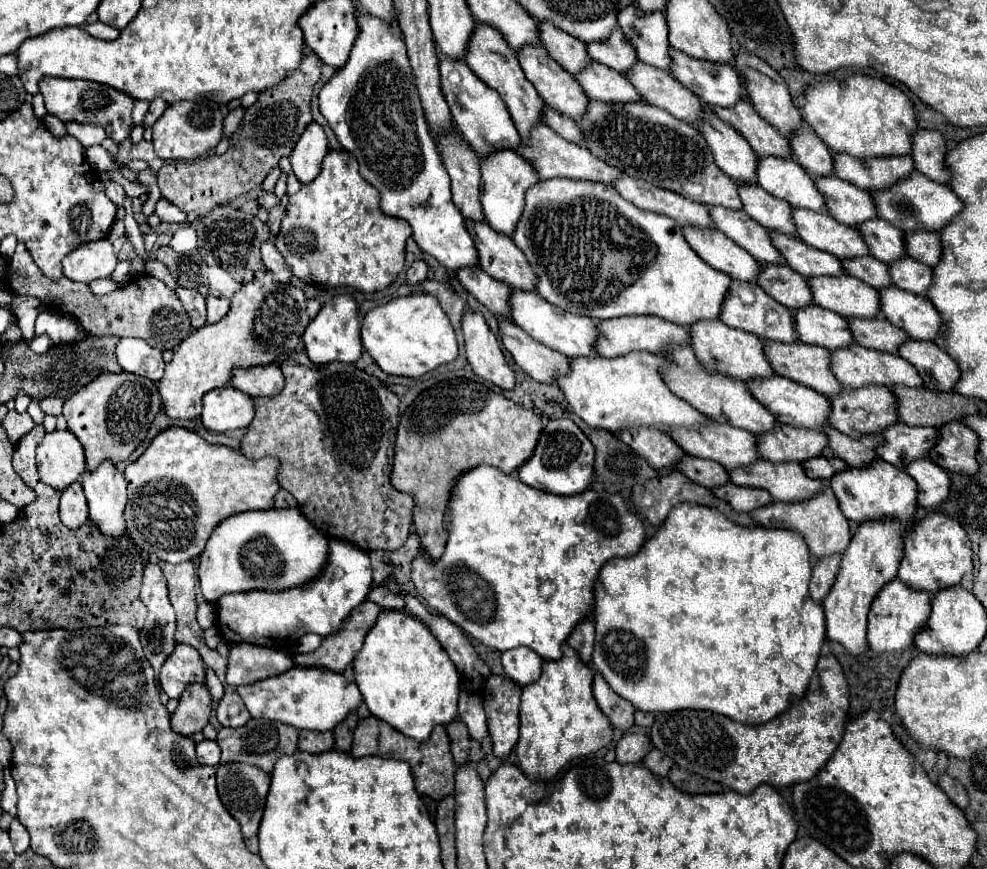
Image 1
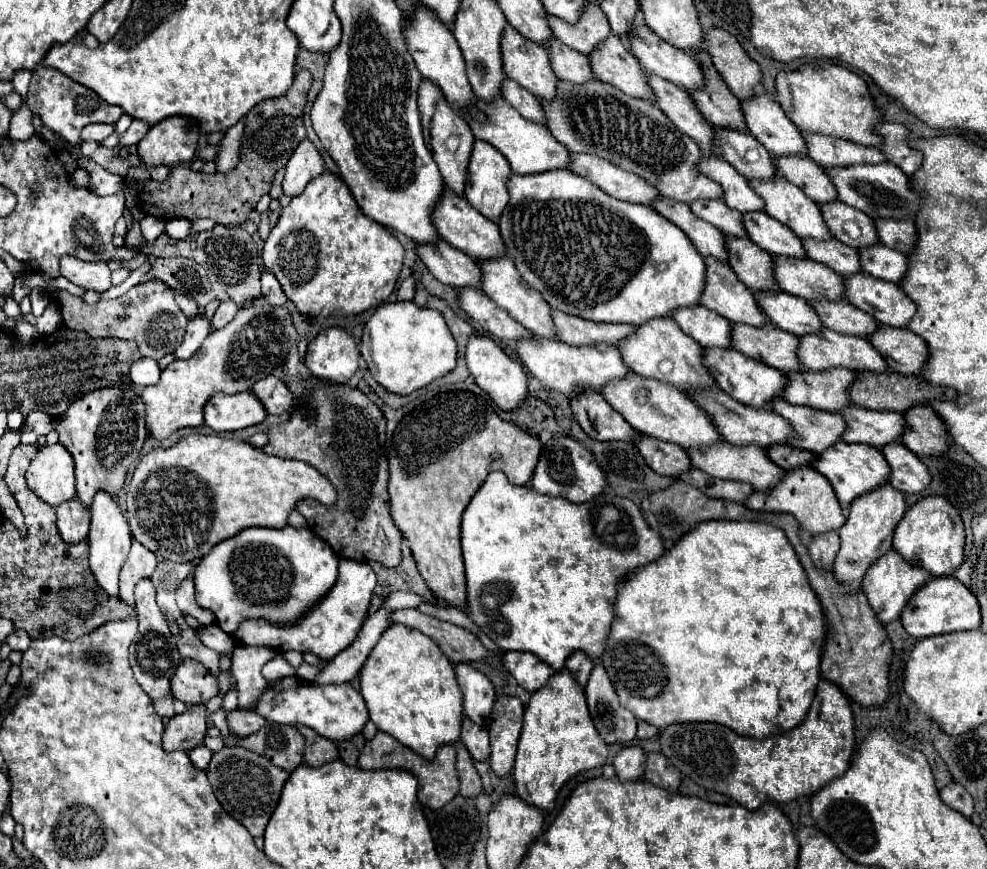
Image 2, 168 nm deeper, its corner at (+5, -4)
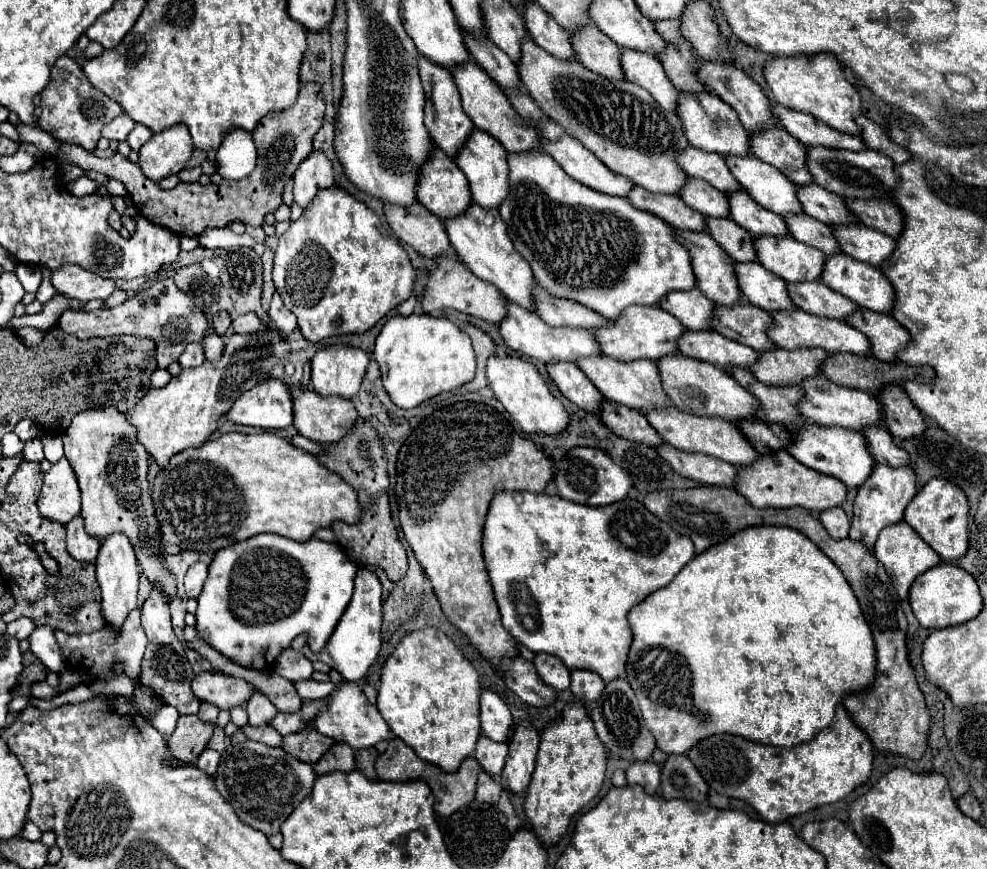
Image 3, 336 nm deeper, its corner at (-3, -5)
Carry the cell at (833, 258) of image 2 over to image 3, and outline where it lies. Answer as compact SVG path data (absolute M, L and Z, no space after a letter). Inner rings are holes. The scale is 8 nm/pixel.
M786 213L782 217L786 221L786 229L788 229L790 237L794 237L796 241L812 245L826 255L840 253L840 247L834 239L830 227L826 227L822 221L812 219L806 213Z

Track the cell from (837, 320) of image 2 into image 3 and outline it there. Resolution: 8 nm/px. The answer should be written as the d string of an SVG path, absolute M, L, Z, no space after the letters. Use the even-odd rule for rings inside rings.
M802 281L802 283L788 283L788 297L792 303L812 315L830 317L830 319L846 319L846 315L858 309L856 303L846 299L844 295L832 291L822 281Z

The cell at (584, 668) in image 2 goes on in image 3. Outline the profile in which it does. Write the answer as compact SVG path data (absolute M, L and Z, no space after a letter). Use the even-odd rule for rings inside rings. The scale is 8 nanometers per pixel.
M572 671L572 693L586 705L594 703L602 691L604 691L606 683L592 671Z

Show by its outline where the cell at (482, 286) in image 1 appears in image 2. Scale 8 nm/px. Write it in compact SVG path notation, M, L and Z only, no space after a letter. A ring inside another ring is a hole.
M442 240L442 246L418 246L418 256L422 258L422 262L428 266L428 270L442 284L448 284L456 290L460 290L460 288L482 288L482 270L478 266L478 262L474 262L472 258L466 258L466 254L458 254L458 250L454 250L452 246L446 246L444 240Z

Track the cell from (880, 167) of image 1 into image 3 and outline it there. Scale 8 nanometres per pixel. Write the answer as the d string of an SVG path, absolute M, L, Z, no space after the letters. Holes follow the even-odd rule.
M778 103L772 105L772 113L778 119L778 125L782 125L792 137L796 137L802 145L824 145L834 149L848 149L848 151L864 151L860 137L852 137L840 131L834 131L830 125L822 123L820 119L800 113L788 107L782 107Z

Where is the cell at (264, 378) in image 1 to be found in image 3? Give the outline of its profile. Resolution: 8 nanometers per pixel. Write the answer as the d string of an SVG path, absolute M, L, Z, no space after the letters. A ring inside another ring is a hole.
M294 387L292 391L292 397L294 397L294 427L300 435L312 439L312 441L318 441L318 443L338 443L342 441L350 429L354 427L354 423L358 421L358 411L356 407L352 405L350 399L344 399L344 397L332 397L332 399L322 399L318 393L310 391L310 389L300 389L300 387Z

